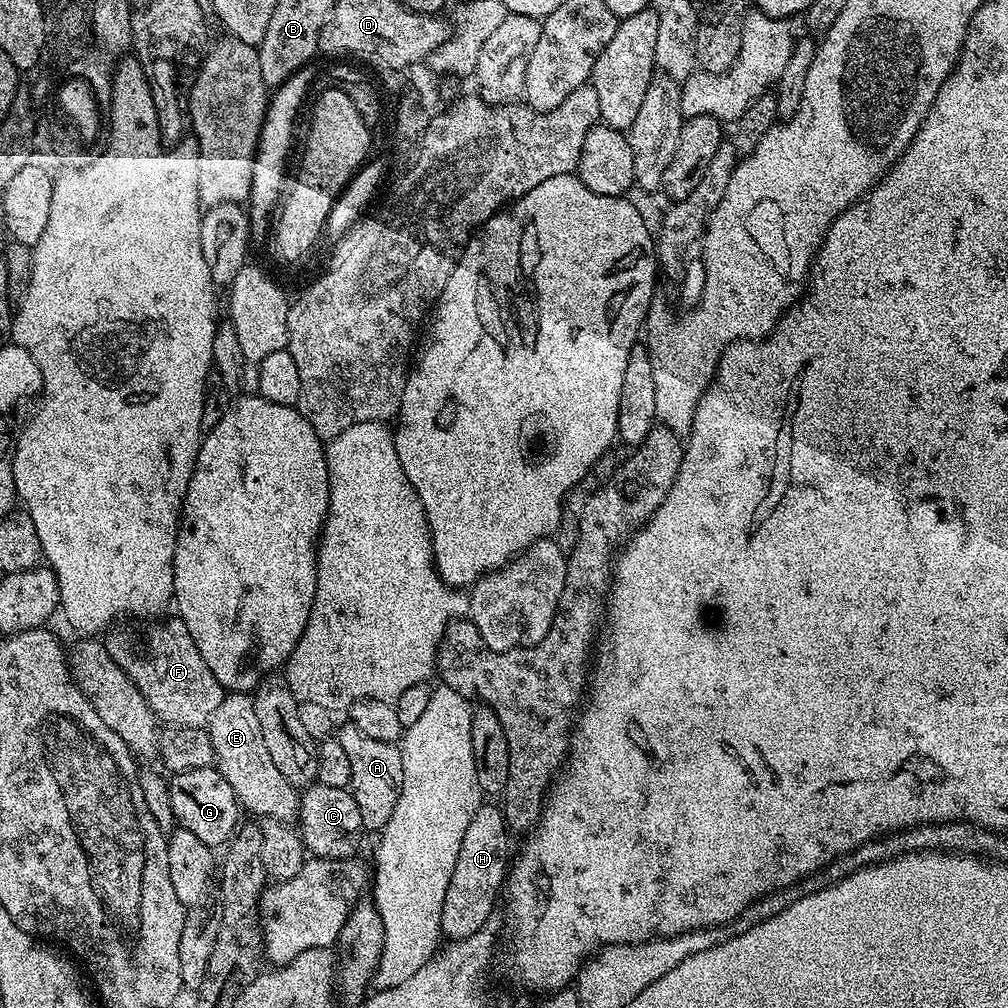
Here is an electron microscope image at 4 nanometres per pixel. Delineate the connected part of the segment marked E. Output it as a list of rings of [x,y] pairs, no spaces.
[[[228,692],[224,697],[222,706],[214,710],[211,715],[211,722],[208,727],[211,738],[211,745],[214,746],[216,762],[214,767],[230,782],[230,790],[234,790],[236,801],[240,803],[241,809],[245,813],[253,812],[256,818],[267,818],[279,820],[281,822],[292,822],[300,814],[300,798],[297,789],[292,787],[286,778],[282,778],[282,773],[278,771],[278,766],[274,766],[270,754],[266,754],[266,742],[262,742],[262,726],[258,726],[258,714],[254,710],[254,699],[246,692]]]

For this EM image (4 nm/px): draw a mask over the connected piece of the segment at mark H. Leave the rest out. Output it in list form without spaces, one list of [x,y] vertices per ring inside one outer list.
[[[481,803],[474,818],[470,818],[470,826],[466,826],[466,834],[458,850],[458,862],[454,862],[454,874],[450,874],[450,886],[446,886],[440,930],[452,942],[470,938],[475,932],[485,931],[487,924],[484,923],[491,918],[492,911],[496,908],[496,899],[501,899],[506,883],[510,867],[510,829],[504,820],[503,811],[492,804],[495,803]]]

